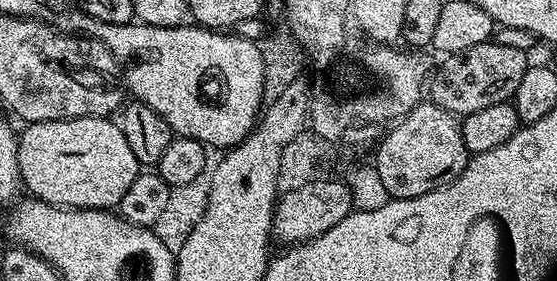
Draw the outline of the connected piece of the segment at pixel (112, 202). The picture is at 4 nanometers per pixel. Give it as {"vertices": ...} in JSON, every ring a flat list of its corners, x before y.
{"vertices":[[79,117,65,121,33,121,25,124,18,133,18,171,25,190,33,198,65,209,106,209,119,206,122,195,142,172,134,151,126,143,119,124,108,117]]}

